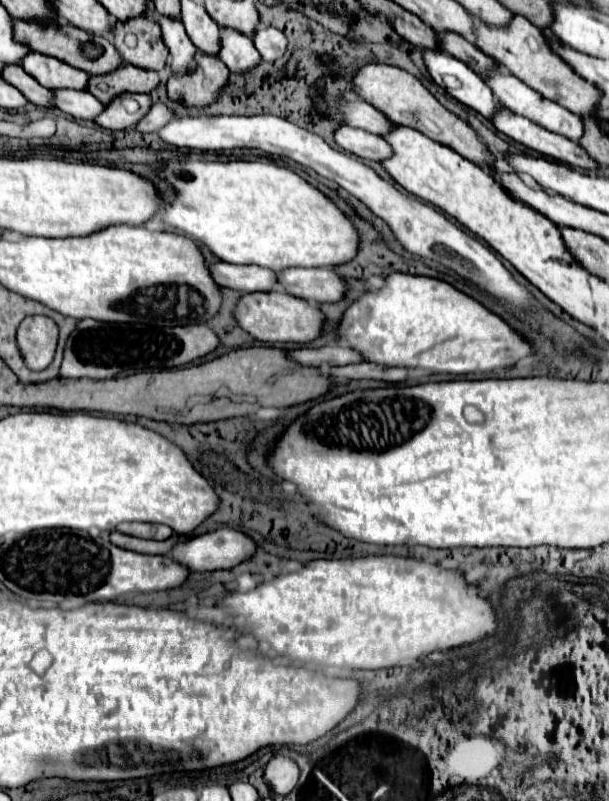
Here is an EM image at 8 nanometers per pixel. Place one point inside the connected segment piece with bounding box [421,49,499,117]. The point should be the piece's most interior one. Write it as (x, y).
(454, 76)

